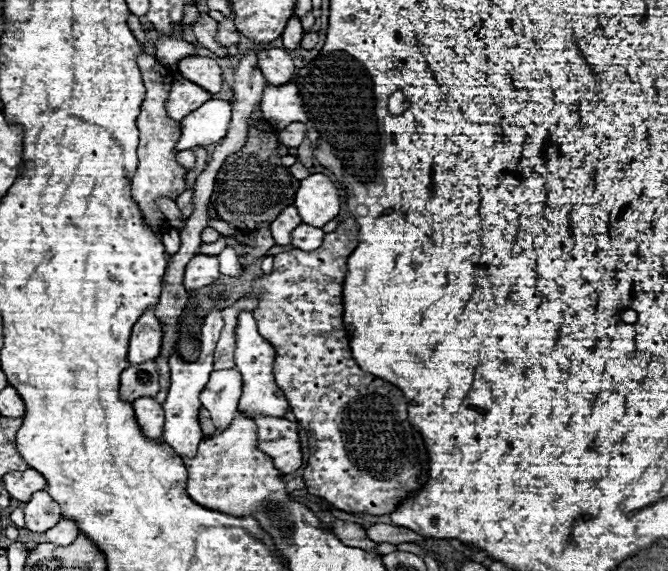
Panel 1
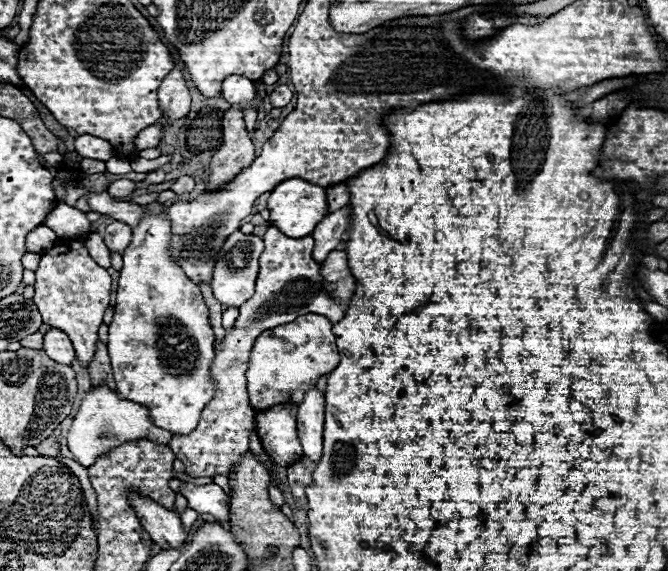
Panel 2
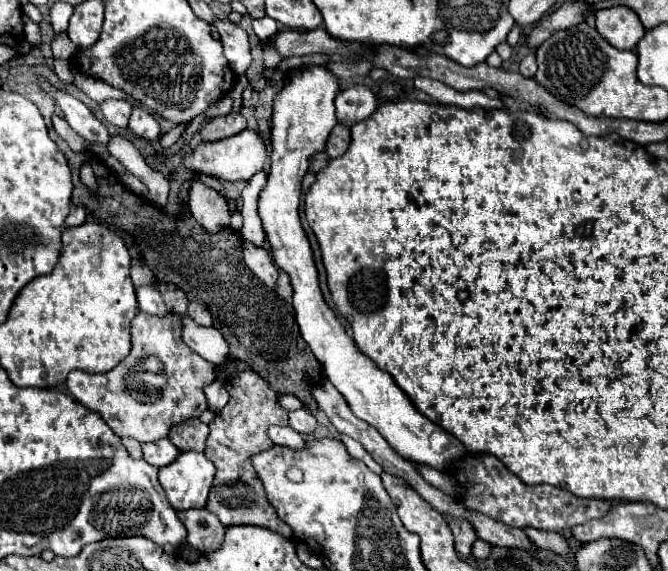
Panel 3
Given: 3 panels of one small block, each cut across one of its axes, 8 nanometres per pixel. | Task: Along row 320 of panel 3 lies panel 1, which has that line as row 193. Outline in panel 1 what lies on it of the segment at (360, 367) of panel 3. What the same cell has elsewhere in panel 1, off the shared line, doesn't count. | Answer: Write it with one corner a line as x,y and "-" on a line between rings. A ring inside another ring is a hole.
312,174
302,180
296,192
296,208
304,224
322,228
340,212
340,192
324,174

